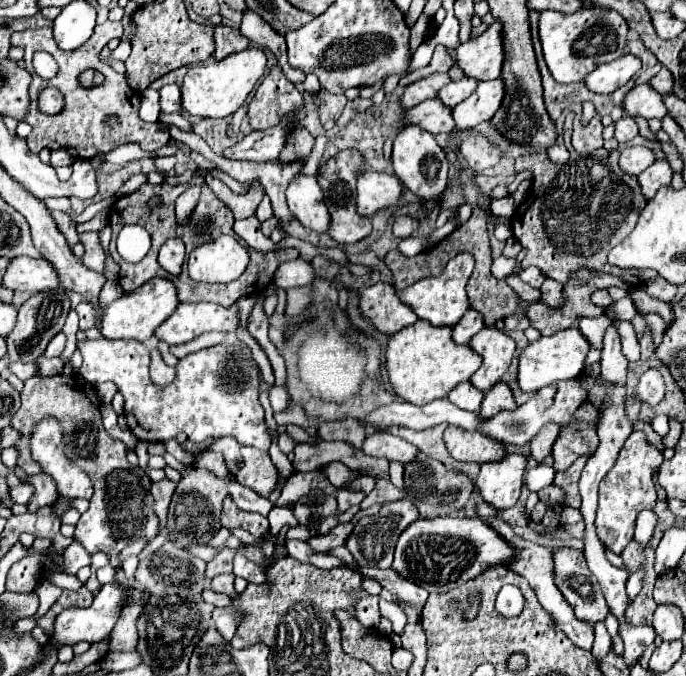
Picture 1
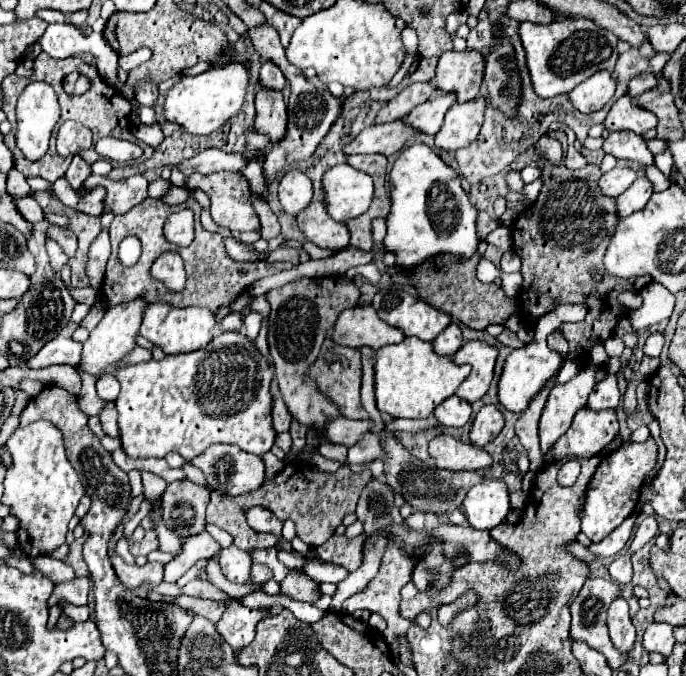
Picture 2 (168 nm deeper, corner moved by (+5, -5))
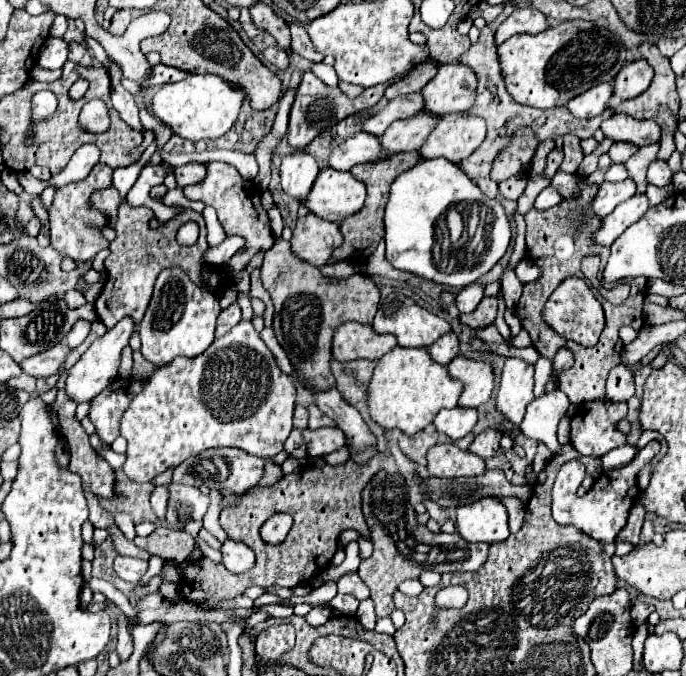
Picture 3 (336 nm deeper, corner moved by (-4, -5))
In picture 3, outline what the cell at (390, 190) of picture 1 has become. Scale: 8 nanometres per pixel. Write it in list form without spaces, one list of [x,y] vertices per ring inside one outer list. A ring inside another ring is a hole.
[[[321,168],[319,176],[301,204],[315,216],[341,222],[347,216],[361,210],[365,204],[365,184],[353,180],[349,172],[333,172],[333,168]]]

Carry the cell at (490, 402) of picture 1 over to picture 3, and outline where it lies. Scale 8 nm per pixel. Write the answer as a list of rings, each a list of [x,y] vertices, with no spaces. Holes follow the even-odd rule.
[[[487,428],[487,430],[483,430],[481,434],[475,436],[475,440],[469,446],[469,452],[479,456],[479,458],[483,458],[483,460],[487,460],[487,458],[491,458],[499,450],[501,436],[503,434],[497,428]]]

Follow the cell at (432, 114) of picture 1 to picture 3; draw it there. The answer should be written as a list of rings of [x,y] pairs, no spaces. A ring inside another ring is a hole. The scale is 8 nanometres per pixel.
[[[359,132],[357,136],[349,136],[349,140],[341,142],[333,148],[329,156],[329,166],[339,172],[347,172],[357,164],[373,162],[381,156],[379,138],[367,136],[367,132]]]

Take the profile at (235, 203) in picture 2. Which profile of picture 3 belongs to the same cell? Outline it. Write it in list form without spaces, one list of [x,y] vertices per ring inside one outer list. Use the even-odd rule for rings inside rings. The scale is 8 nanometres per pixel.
[[[209,162],[207,164],[207,176],[195,184],[195,186],[187,186],[183,188],[185,198],[189,200],[201,200],[203,204],[211,204],[217,210],[219,222],[225,230],[227,236],[241,236],[245,238],[245,246],[239,254],[235,254],[231,258],[231,262],[223,264],[225,272],[239,272],[247,268],[247,262],[251,260],[251,256],[255,256],[257,252],[265,252],[273,246],[273,236],[271,236],[271,226],[269,226],[269,218],[265,208],[261,206],[261,192],[259,188],[245,180],[231,164],[225,162]]]

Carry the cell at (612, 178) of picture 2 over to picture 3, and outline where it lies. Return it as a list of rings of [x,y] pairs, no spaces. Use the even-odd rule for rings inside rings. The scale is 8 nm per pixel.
[[[623,180],[619,184],[611,184],[611,182],[603,182],[599,186],[599,192],[593,200],[593,214],[597,214],[597,218],[605,218],[607,214],[611,214],[621,202],[629,200],[635,194],[635,184],[633,180]]]

